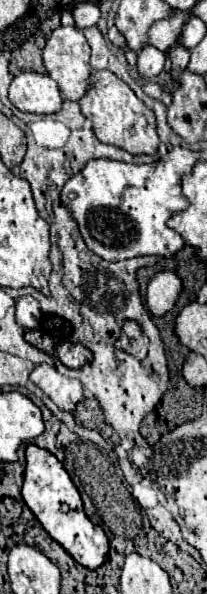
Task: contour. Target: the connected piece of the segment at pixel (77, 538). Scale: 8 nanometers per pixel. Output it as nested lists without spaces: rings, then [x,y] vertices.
[[[34,444],[26,446],[26,470],[22,484],[22,498],[26,506],[34,512],[42,528],[50,534],[54,542],[58,542],[78,564],[96,570],[108,560],[108,538],[104,530],[88,520],[82,510],[82,498],[74,482],[70,480],[64,466],[58,462],[54,454],[42,450]]]

